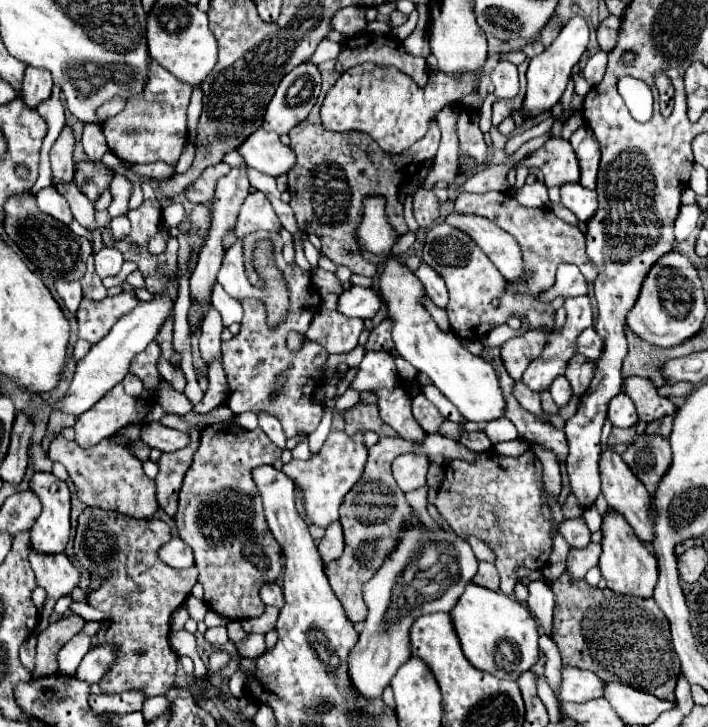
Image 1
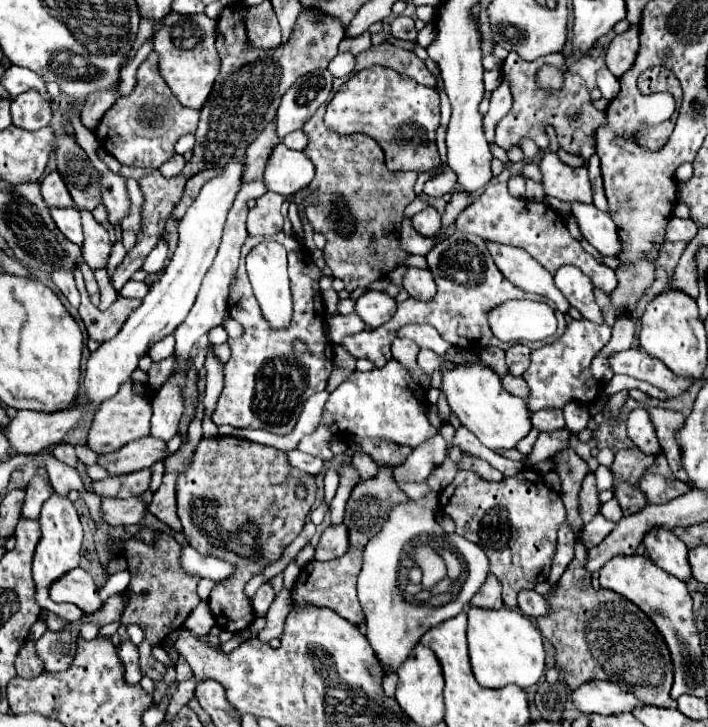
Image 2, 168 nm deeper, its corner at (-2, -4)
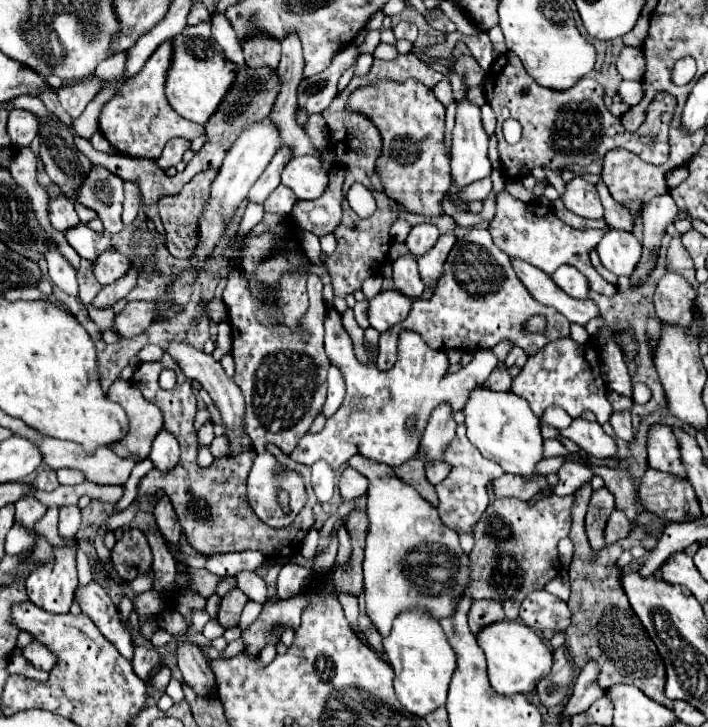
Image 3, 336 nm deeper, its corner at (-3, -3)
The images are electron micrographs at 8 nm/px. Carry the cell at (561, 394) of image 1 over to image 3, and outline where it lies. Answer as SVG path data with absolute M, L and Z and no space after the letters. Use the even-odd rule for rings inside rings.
M578 417L572 421L570 427L560 429L558 433L560 437L570 439L576 445L580 445L590 457L596 457L596 459L616 459L618 457L616 441L608 437L598 423L590 423Z

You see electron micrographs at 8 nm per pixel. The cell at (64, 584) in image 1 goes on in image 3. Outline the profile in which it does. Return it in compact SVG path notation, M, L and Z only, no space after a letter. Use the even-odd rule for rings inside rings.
M92 581L86 587L78 587L76 597L80 599L82 613L86 613L94 621L100 633L122 653L122 657L132 661L132 653L134 653L132 635L122 623L116 605L108 597L108 593L100 587L100 583Z

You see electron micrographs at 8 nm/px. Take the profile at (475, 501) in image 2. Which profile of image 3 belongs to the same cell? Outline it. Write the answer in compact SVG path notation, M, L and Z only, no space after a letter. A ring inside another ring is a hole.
M550 495L540 499L536 505L528 507L528 503L520 501L520 499L496 499L492 501L492 505L488 505L486 513L482 515L482 519L474 525L472 533L474 533L474 549L468 555L470 559L470 585L468 591L472 595L472 599L494 599L500 601L506 613L506 619L518 619L518 609L524 601L524 597L536 589L544 589L544 585L548 581L552 581L561 570L561 562L559 561L558 541L562 537L568 535L570 525L572 525L572 515L570 515L570 507L572 507L574 495L568 497L558 497L558 495Z

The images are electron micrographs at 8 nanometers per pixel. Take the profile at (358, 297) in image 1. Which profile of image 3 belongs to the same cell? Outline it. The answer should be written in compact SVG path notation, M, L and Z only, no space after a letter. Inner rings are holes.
M400 291L378 293L374 299L370 299L370 309L368 309L370 325L376 331L384 333L392 325L398 325L400 321L404 321L410 309L412 309L412 301L404 297Z

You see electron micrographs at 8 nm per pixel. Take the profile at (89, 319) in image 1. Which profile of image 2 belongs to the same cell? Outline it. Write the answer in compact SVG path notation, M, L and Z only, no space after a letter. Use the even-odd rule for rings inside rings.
M79 268L75 270L75 280L77 280L77 288L81 292L79 316L83 316L83 324L87 328L89 338L93 338L97 342L105 342L105 340L113 338L117 334L117 330L123 326L123 322L129 318L129 314L141 304L141 300L129 300L129 298L119 296L111 304L111 308L107 308L105 312L101 312L87 298L87 290L83 288L83 276L81 276Z

